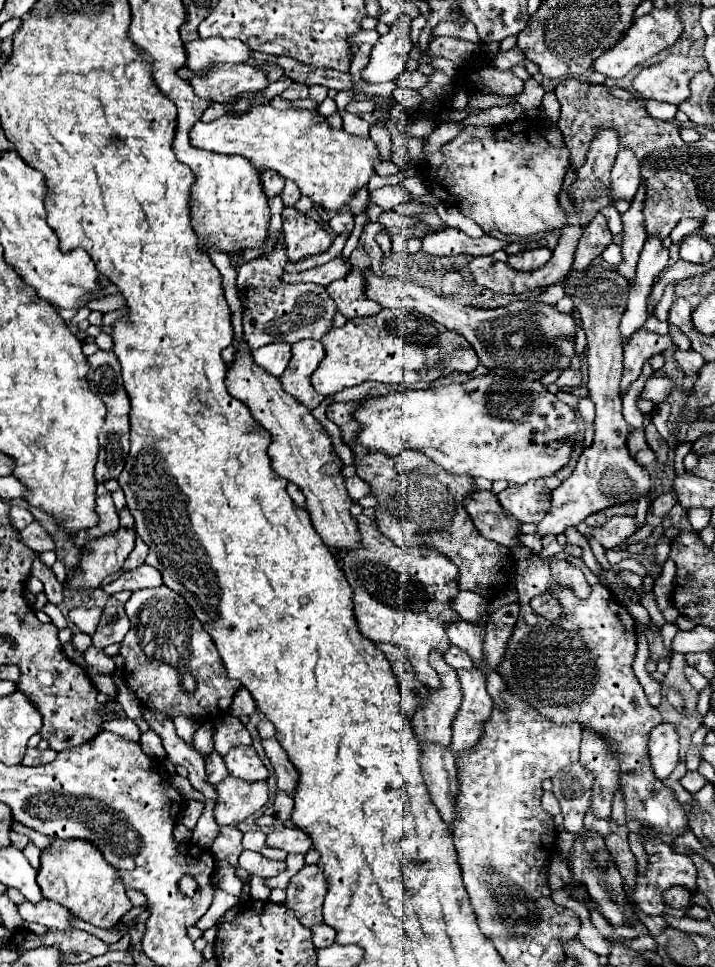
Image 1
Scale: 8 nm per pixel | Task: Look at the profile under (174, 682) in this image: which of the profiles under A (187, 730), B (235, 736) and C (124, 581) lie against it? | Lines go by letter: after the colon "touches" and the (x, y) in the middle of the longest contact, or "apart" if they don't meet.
A: touches (188, 716)
B: touches (221, 717)
C: touches (147, 587)

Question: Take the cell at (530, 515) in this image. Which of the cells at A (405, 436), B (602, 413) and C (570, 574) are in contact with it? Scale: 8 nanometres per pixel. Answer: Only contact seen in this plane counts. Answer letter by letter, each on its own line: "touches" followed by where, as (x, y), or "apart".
A: touches (527, 481)
B: touches (548, 510)
C: apart

